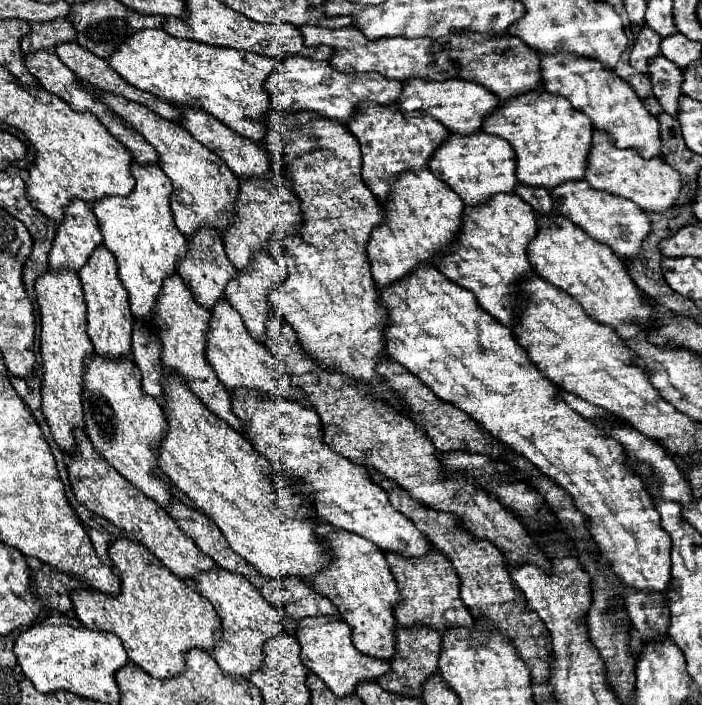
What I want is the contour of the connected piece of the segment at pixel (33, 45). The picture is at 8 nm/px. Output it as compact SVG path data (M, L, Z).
M60 18L58 22L32 24L28 36L22 38L22 52L34 54L38 50L52 50L58 44L76 40L76 30L68 18Z

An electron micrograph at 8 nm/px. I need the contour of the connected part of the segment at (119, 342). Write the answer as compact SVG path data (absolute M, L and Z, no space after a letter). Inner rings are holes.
M106 246L92 252L86 266L78 272L84 288L84 300L88 306L88 336L94 344L98 356L104 358L130 358L132 350L132 326L134 316L128 304L128 292L124 290L118 272L116 272L116 258L108 252Z

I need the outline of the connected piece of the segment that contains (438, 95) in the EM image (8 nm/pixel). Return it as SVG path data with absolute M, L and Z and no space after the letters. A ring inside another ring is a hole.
M412 78L410 82L404 82L404 90L398 98L398 108L404 112L410 112L414 116L434 116L438 122L442 122L450 132L470 136L482 130L482 122L494 114L498 108L498 98L484 86L478 86L474 82L466 82L460 78L450 78L446 82L428 82Z

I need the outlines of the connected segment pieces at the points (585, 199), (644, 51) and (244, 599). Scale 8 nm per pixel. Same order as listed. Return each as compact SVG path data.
M584 180L566 182L564 186L554 188L554 192L550 192L550 194L554 200L554 208L562 216L566 216L576 226L580 226L588 236L606 244L622 260L626 260L626 258L630 260L640 254L640 248L642 248L644 240L648 238L652 224L650 224L648 214L642 214L642 210L638 210L638 206L634 206L634 202L626 202L626 198L618 198L618 196L606 194L606 192L598 192Z
M648 26L642 28L642 32L636 38L636 46L632 48L632 54L630 54L630 64L636 72L642 72L642 74L648 72L650 60L660 54L660 42L662 38L654 30L650 30Z
M224 568L202 572L198 578L194 578L194 582L198 584L198 592L212 602L218 616L222 618L222 640L212 650L214 660L226 676L248 678L252 672L262 668L262 644L282 630L282 612L276 606L270 606L246 578L240 578L238 574L232 574Z

